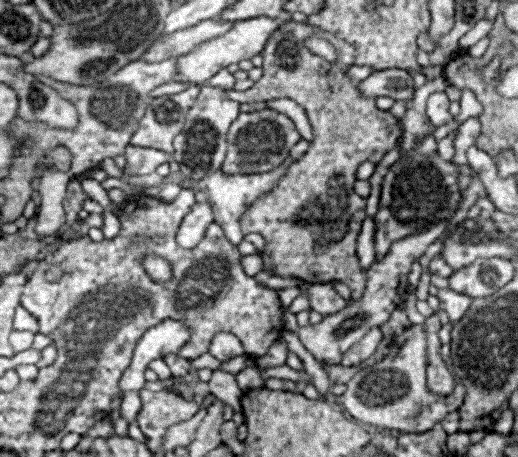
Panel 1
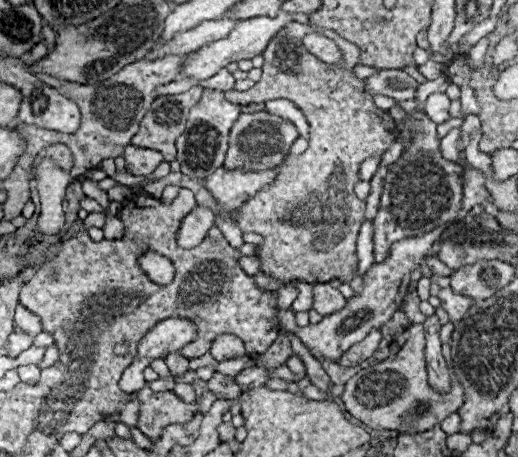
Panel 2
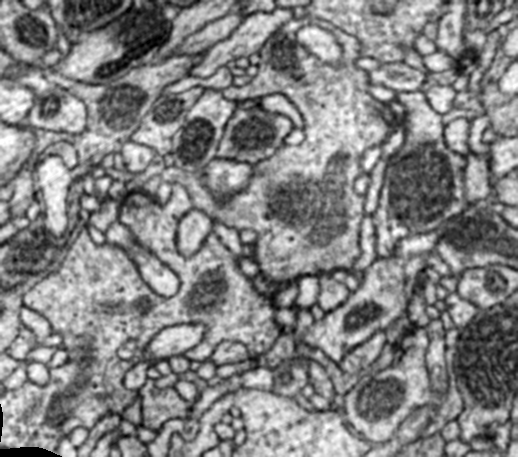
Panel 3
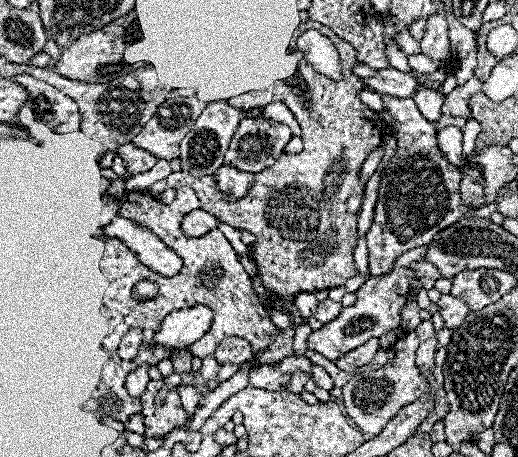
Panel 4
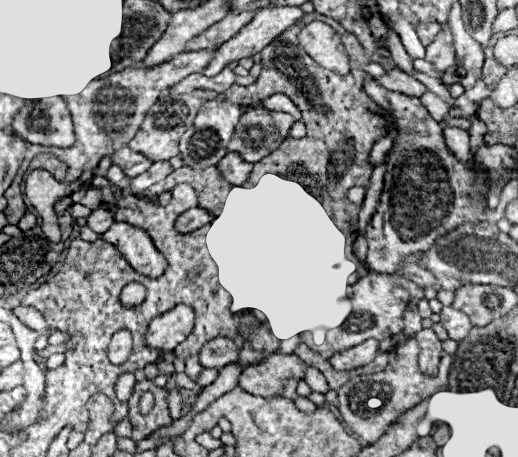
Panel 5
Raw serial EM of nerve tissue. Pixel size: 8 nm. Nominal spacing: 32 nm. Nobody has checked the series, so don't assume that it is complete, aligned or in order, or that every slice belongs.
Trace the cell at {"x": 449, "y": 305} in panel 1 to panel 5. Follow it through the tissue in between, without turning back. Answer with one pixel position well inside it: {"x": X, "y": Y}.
{"x": 453, "y": 321}

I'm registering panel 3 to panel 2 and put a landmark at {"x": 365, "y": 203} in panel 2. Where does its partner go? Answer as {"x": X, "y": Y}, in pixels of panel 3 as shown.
{"x": 366, "y": 196}

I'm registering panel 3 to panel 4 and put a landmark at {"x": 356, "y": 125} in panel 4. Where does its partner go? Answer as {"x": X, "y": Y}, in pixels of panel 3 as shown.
{"x": 362, "y": 115}

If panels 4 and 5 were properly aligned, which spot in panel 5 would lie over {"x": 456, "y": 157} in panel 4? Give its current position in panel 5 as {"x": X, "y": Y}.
{"x": 462, "y": 156}

